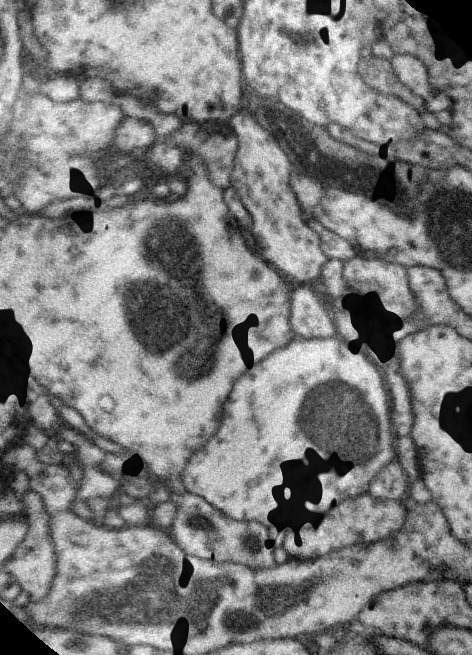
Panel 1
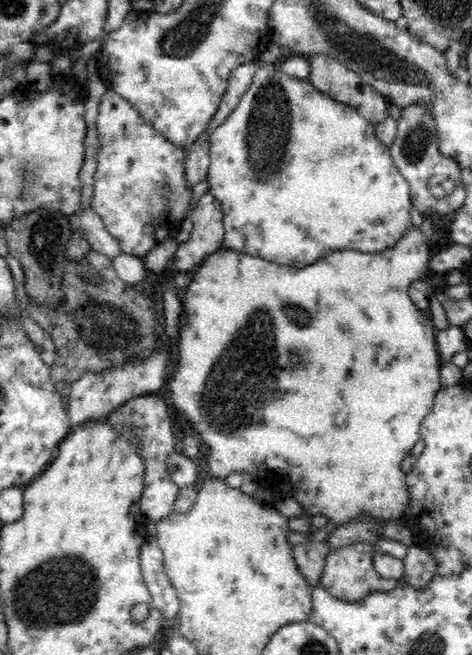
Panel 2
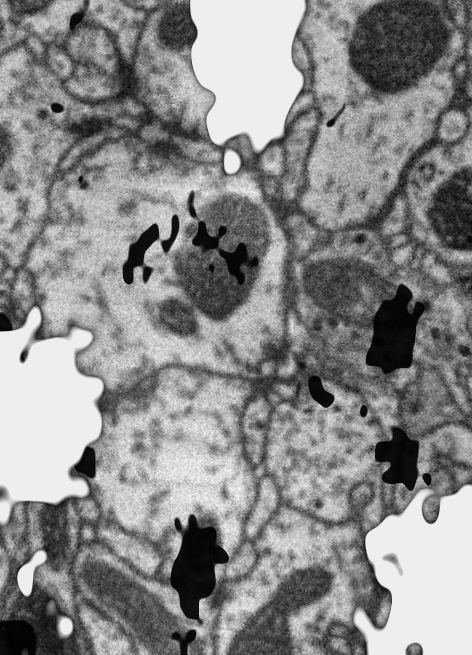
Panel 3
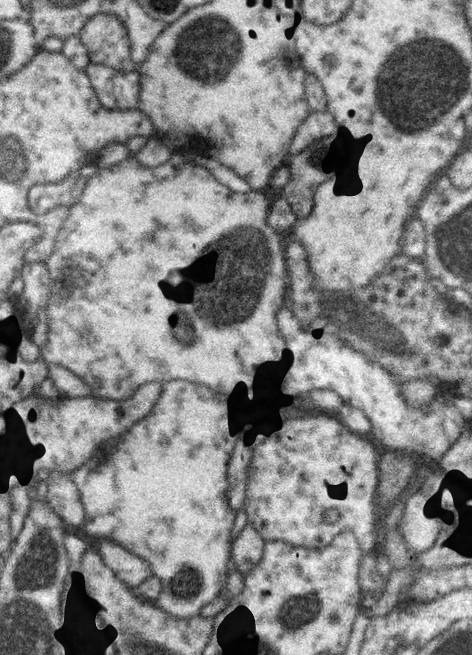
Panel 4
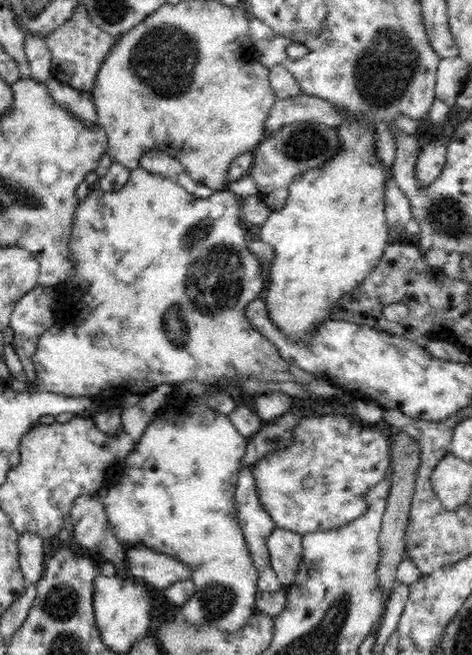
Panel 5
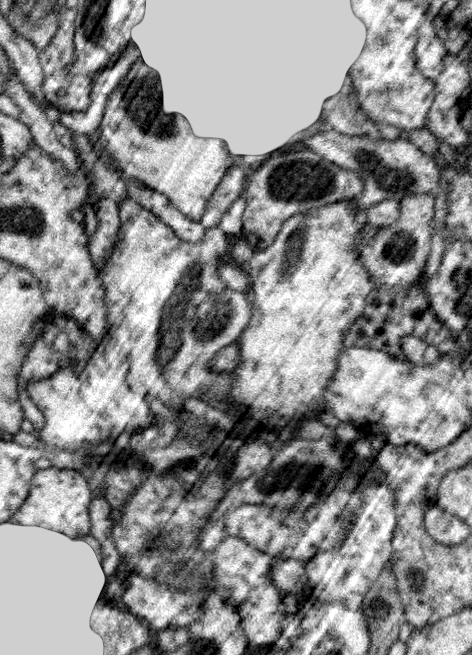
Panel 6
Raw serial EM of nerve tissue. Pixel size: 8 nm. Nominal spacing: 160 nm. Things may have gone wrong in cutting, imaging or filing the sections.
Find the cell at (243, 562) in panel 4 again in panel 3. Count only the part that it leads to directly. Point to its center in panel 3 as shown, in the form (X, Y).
(268, 496)

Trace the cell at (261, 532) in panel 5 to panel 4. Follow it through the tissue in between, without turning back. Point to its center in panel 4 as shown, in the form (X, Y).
(239, 473)

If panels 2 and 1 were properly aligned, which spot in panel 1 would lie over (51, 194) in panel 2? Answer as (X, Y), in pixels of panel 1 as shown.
(436, 242)

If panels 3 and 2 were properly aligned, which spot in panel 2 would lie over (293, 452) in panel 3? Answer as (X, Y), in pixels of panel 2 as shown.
(180, 179)

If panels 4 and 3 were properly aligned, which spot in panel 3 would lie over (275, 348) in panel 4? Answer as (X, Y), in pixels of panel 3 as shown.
(271, 324)

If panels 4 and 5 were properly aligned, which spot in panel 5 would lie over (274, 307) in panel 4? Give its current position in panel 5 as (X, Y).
(263, 301)

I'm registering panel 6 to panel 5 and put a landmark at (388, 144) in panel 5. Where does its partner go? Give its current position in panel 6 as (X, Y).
(385, 167)

